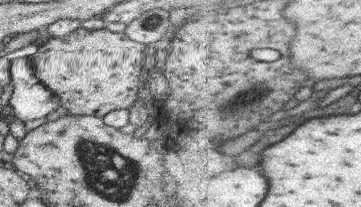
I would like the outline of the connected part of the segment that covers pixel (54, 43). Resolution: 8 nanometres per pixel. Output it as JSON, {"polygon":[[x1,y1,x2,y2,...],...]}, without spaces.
{"polygon":[[104,27,99,30,77,28,60,38,49,38,37,51,30,55,28,61,35,69,39,83,59,99,59,106,73,115,91,115,102,118,105,113,117,109,128,109,137,100,137,89,144,78,141,66,145,44,137,43,124,32,111,32]]}

